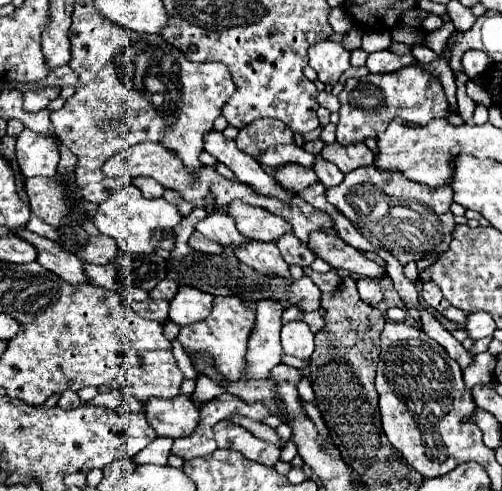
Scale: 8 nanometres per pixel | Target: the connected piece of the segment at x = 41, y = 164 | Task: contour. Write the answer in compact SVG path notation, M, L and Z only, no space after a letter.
M24 129L18 135L16 159L24 177L36 177L36 175L54 177L58 169L60 153L52 137Z

